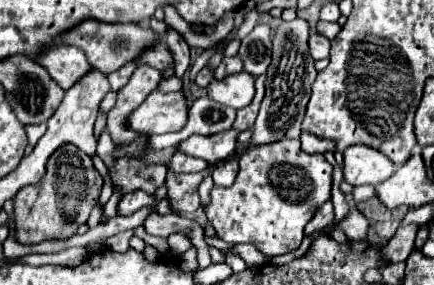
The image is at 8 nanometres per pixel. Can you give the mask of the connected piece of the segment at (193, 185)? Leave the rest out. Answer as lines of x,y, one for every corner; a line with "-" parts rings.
218,164
208,166
202,172
196,174
174,174
168,170
168,198
170,198
170,206
174,212
178,214
192,214
196,212
196,208
200,206
200,194
198,194
198,186
204,178
212,176
212,172
216,170

